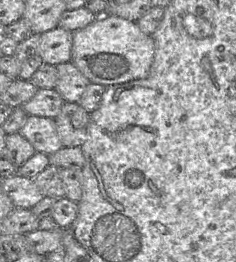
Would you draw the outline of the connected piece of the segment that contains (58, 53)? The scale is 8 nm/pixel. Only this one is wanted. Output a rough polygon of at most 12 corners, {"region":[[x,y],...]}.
{"region":[[58,26],[40,35],[44,63],[71,62],[73,32]]}

